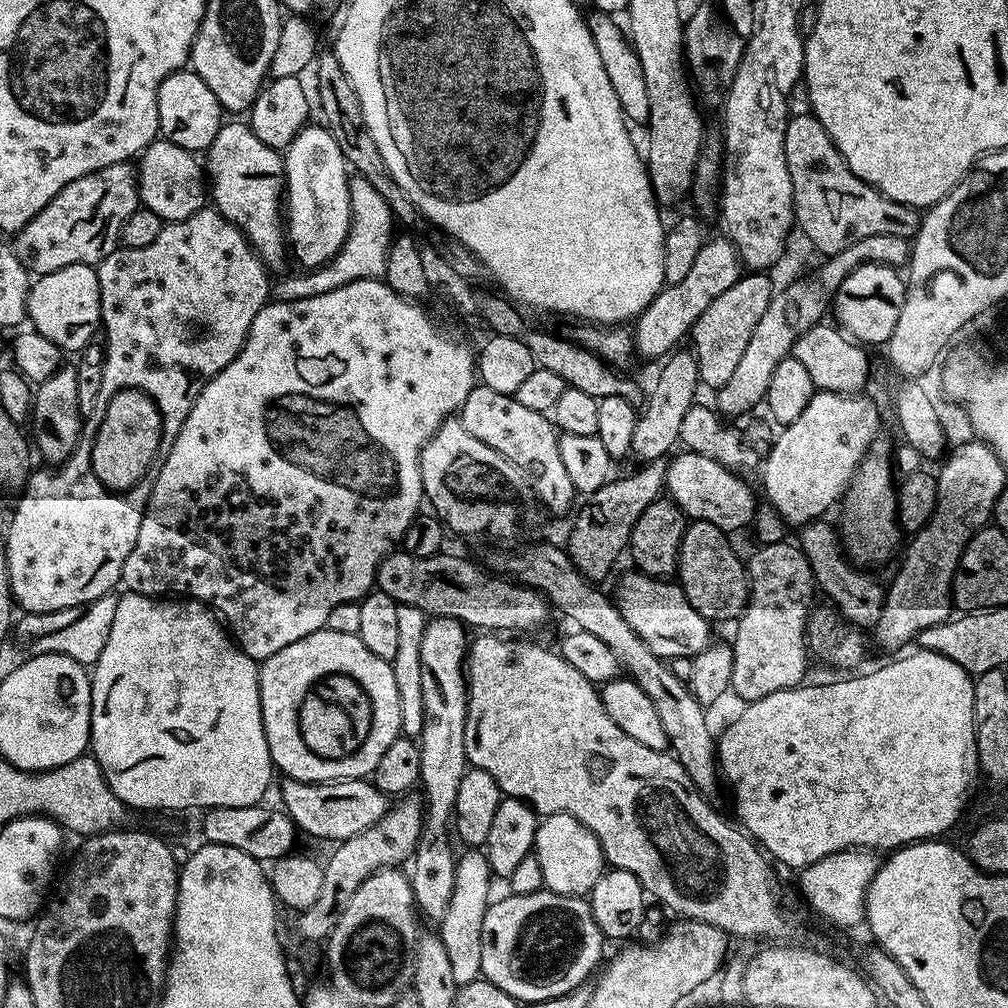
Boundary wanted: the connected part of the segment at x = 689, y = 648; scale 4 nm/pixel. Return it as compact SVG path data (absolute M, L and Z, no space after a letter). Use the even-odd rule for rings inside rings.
M631 570L620 580L614 591L614 603L622 618L630 624L630 630L650 646L655 656L674 661L679 656L697 656L713 639L709 621L703 620L690 606L679 583L664 578L645 576L639 570ZM672 583L672 584L668 584Z

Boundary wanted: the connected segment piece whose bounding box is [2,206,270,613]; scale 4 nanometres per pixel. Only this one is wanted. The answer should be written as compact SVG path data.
M212 206L201 208L185 220L165 223L162 234L158 234L150 246L116 247L105 260L95 265L95 269L100 287L102 336L104 332L104 369L98 398L83 421L76 449L68 459L59 466L37 467L29 476L19 493L20 501L12 512L8 537L2 544L12 598L19 607L21 604L25 613L50 612L79 604L87 606L109 595L112 587L121 583L126 558L130 558L130 550L134 550L134 542L138 542L138 530L142 530L142 518L156 480L146 480L134 492L124 496L124 486L116 488L104 482L100 474L96 474L94 454L88 456L88 436L94 434L104 412L104 402L112 390L136 384L140 396L152 398L150 404L162 408L166 438L164 446L158 444L158 448L169 451L206 382L213 380L240 353L248 341L248 331L258 310L270 300L269 269L239 228Z

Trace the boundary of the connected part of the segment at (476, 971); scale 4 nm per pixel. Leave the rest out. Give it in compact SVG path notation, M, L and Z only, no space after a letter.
M468 850L465 856L461 855L456 862L454 870L454 888L450 894L450 902L446 906L446 914L438 921L438 935L442 946L446 946L446 958L450 958L450 970L454 974L454 982L458 985L468 984L481 979L480 967L482 966L482 922L486 918L486 910L490 903L488 895L492 892L492 867L488 858L480 850Z

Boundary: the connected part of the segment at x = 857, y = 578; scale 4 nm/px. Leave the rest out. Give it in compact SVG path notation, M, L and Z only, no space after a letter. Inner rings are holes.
M823 519L813 520L811 524L803 525L799 529L798 546L810 562L815 587L819 591L820 588L824 591L824 596L828 599L825 601L839 612L842 619L853 624L855 628L871 630L876 627L876 620L880 617L884 605L884 592L872 588L871 578L864 573L867 571L861 570L855 563L846 559L846 552L837 529L824 523Z

